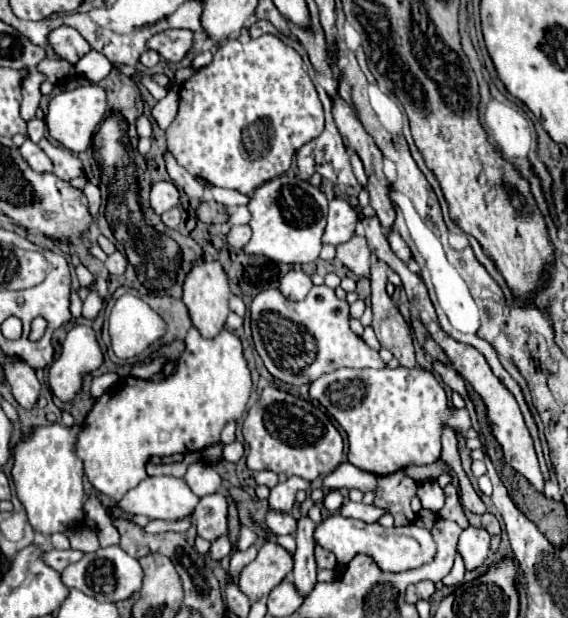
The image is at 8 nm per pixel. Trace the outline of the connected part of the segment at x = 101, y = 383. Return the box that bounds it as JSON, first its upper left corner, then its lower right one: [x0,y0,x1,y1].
[92,373,120,397]

